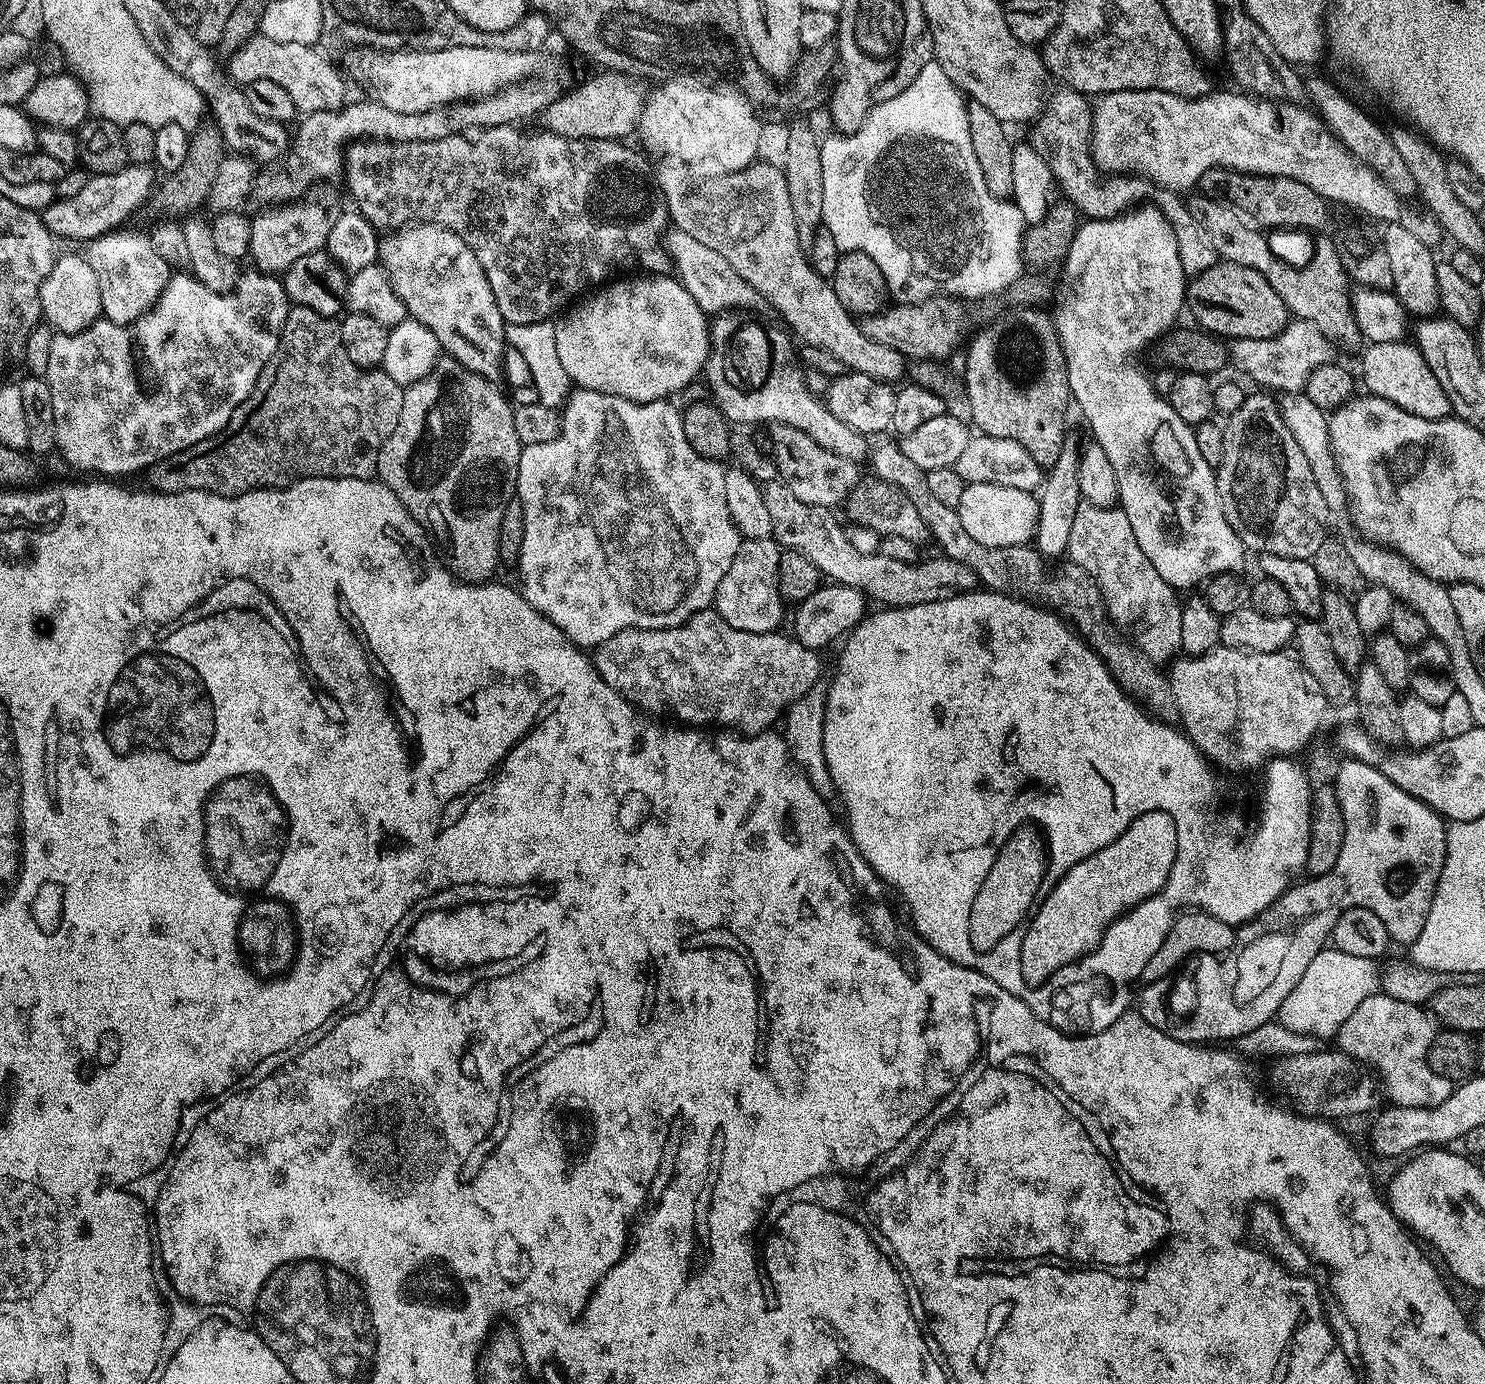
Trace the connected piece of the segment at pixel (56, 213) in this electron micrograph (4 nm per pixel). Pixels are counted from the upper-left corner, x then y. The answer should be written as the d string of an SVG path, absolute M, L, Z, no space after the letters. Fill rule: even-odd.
M129 163L117 172L92 174L86 186L73 197L62 197L42 208L44 224L53 237L87 242L123 225L144 203L149 203L154 192L151 167ZM149 195L149 196L148 196Z

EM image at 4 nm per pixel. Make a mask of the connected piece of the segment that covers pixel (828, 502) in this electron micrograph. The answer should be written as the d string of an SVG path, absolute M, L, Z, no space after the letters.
M789 424L771 425L772 448L771 455L774 457L779 470L779 479L787 484L802 502L810 502L818 506L826 506L835 509L836 504L843 505L852 491L860 485L862 473L861 465L850 458L842 458L842 454L834 454L834 450L826 450L826 446L818 446L810 434L798 430Z

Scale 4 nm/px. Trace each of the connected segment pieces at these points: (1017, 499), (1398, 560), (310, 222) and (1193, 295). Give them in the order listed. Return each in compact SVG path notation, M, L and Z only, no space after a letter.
M965 483L962 498L955 509L966 534L970 534L974 542L987 548L1005 548L1026 544L1033 539L1040 502L1033 493L1023 492L1014 486Z
M1372 538L1364 539L1368 540L1349 539L1347 546L1350 550L1350 558L1354 558L1358 570L1362 570L1365 581L1386 586L1386 590L1390 590L1397 601L1407 602L1413 608L1418 609L1422 618L1426 618L1429 629L1433 633L1454 632L1456 634L1460 632L1460 622L1454 610L1454 602L1450 602L1448 588L1441 581L1430 578L1421 568L1416 568L1396 548L1385 546Z
M320 182L317 188L303 198L292 198L287 202L268 206L261 216L253 215L250 226L250 246L248 256L255 267L269 274L283 274L298 258L311 252L321 251L330 237L330 230L342 211L340 196L327 183Z
M1221 259L1214 266L1202 270L1202 274L1191 277L1186 284L1186 308L1197 325L1205 332L1211 332L1221 338L1239 338L1241 336L1276 336L1290 323L1290 313L1286 302L1270 286L1270 282L1258 270L1250 266L1236 264L1233 260Z

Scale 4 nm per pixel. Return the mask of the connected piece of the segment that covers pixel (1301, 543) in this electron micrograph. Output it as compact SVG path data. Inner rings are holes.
M1256 390L1241 399L1238 407L1231 409L1228 421L1223 421L1224 449L1222 462L1216 468L1216 485L1222 502L1222 510L1240 535L1240 540L1249 549L1260 548L1264 552L1282 554L1290 558L1311 560L1312 555L1322 546L1324 537L1329 535L1328 512L1330 506L1316 481L1302 446L1294 438L1284 414L1280 411L1277 397L1264 390Z

